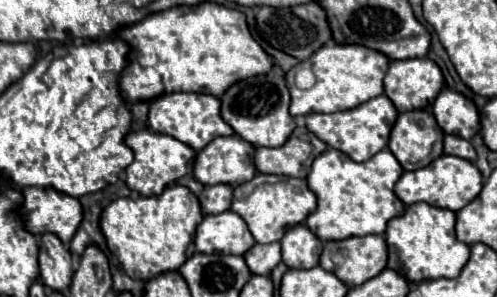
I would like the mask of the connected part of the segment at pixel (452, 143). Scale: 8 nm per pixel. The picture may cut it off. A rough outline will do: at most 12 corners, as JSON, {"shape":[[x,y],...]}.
{"shape":[[446,135],[444,153],[476,161],[472,143]]}

